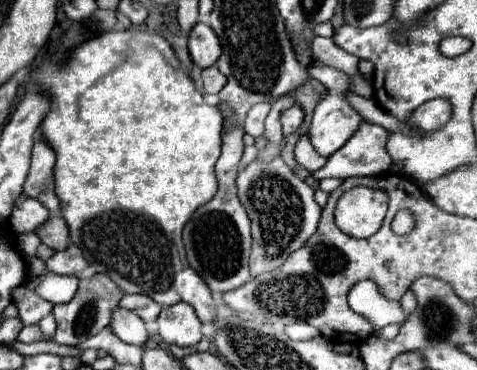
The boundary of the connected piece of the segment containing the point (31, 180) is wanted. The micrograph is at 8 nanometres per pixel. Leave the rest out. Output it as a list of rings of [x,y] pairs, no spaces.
[[[36,139],[32,149],[32,165],[24,183],[24,193],[38,199],[48,209],[60,209],[58,197],[54,193],[54,161],[54,151],[42,139]]]

